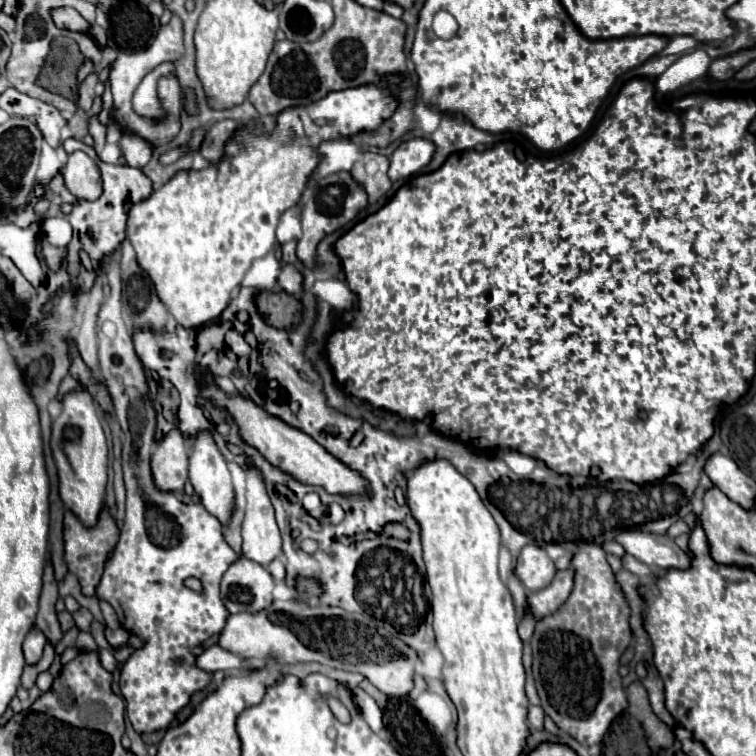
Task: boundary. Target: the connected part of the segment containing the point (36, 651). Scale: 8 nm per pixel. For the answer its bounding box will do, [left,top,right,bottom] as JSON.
[24,629,46,663]

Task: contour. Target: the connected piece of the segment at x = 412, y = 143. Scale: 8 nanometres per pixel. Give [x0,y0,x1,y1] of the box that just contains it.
[388,137,436,181]

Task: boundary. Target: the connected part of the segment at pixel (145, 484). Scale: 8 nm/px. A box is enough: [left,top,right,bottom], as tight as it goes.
[96,311,238,735]

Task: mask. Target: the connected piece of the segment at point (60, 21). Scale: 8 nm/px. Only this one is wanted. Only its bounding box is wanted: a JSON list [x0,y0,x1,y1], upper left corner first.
[52,7,90,31]

